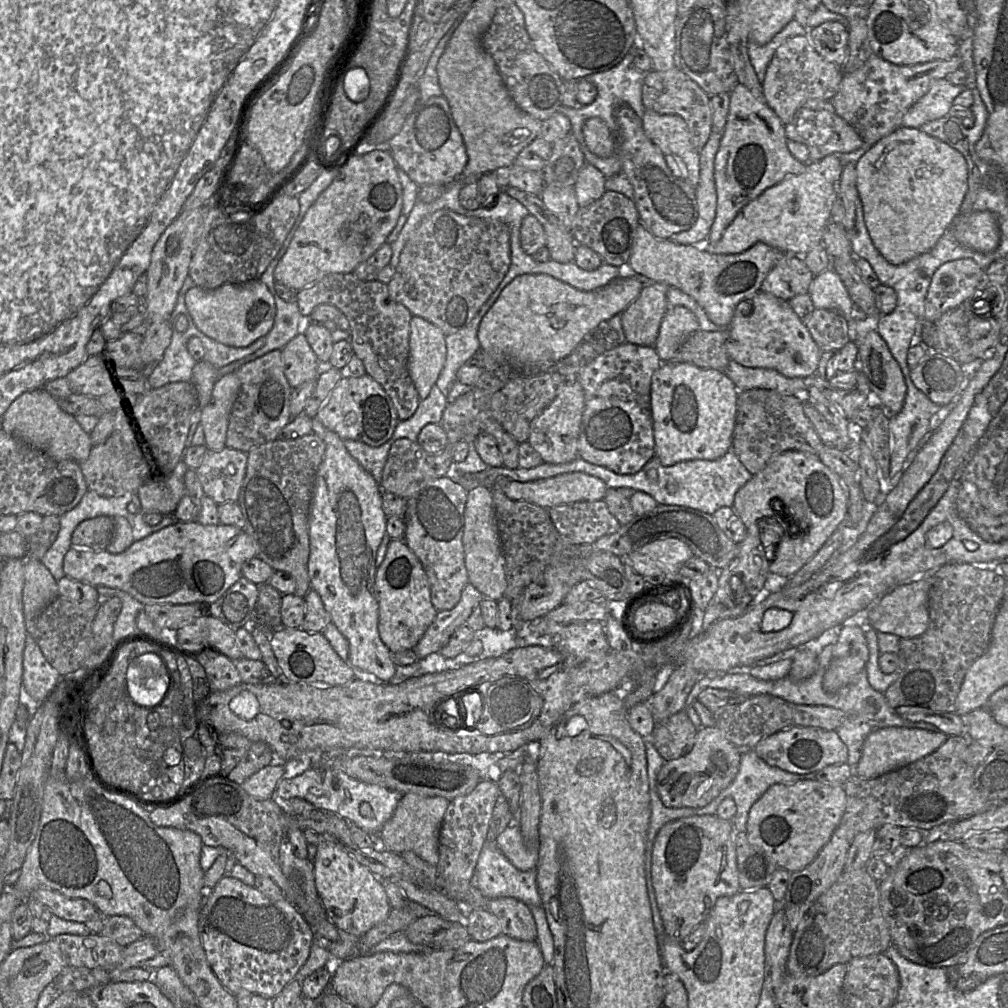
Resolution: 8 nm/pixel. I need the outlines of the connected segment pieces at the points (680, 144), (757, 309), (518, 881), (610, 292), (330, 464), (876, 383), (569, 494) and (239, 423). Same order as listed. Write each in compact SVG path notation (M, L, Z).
M645 109L642 122L645 134L661 150L673 175L696 188L700 175L699 151L692 143L684 119Z
M761 290L749 302L752 310L748 315L742 314L739 303L729 326L722 328L727 332L725 345L730 359L745 367L774 369L788 378L815 376L822 351L789 302Z
M486 840L475 868L472 884L487 898L511 897L527 906L541 906L542 901L537 887L537 871L516 869L497 847L495 841Z
M523 274L508 284L482 319L480 348L498 363L508 364L522 375L552 370L595 330L639 297L644 282L637 276L617 278L591 291L578 290L547 274Z
M312 419L312 432L326 445L323 461L319 465L309 512L310 555L308 575L310 589L315 590L331 616L331 620L349 645L350 665L368 677L388 682L395 675L396 665L391 651L386 647L378 632L378 601L375 595L376 555L386 534L386 520L382 508L383 491L357 460L347 451L344 441L333 431Z
M878 318L849 319L848 333L850 341L853 341L858 347L857 370L862 372L868 380L872 392L872 402L876 402L879 407L884 408L889 415L896 415L903 408L907 386L898 362L877 332Z
M570 472L530 482L511 481L501 489L511 500L550 509L563 504L603 500L608 487L597 477Z
M279 349L243 364L234 372L241 387L230 414L226 447L248 453L253 447L278 439L279 433L292 418L289 407L293 388L284 374Z

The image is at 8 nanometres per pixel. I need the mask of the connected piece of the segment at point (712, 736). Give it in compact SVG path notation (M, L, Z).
M718 727L699 729L693 749L687 755L667 761L661 767L656 787L668 808L702 808L715 799L735 779L743 750L735 746Z

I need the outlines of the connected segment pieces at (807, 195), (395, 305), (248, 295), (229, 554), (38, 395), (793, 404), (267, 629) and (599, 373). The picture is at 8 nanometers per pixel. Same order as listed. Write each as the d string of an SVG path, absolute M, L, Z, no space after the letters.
M838 154L807 162L804 172L786 177L750 201L726 228L718 242L705 242L702 245L716 254L737 254L757 242L763 242L785 254L803 256L822 244L825 227L831 221L832 207L839 195L843 168Z
M353 272L330 273L310 286L297 291L297 303L299 311L304 318L309 318L318 305L332 304L336 306L349 321L350 342L354 354L363 362L366 374L376 380L390 396L398 419L406 420L415 413L420 398L408 370L412 314L404 305L391 299L387 284L377 279L372 281L360 280Z
M259 279L223 284L215 289L190 288L185 304L195 326L207 337L227 346L246 347L265 337L273 326L276 305L268 287Z
M176 521L134 541L119 554L71 547L64 556L63 571L67 577L94 587L125 591L144 606L201 603L208 607L242 577L242 564L255 557L257 544L244 529Z
M43 388L18 396L3 414L1 429L56 461L81 463L88 458L93 447L90 434L81 428L73 415L64 412L57 399Z
M775 390L740 392L732 450L751 475L760 472L774 456L784 451L819 455L824 444L804 412L804 401L802 395L785 395Z
M265 583L259 586L258 601L256 603L254 621L257 628L267 636L271 637L276 630L281 629L281 604L282 594Z
M623 342L599 354L579 370L575 379L582 385L585 397L578 441L579 457L617 474L631 475L639 472L655 456L651 383L653 374L662 363L653 346Z

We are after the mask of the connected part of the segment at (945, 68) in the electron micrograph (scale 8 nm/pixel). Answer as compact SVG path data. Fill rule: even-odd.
M872 55L859 69L844 73L838 92L831 102L836 113L857 130L863 141L874 145L902 127L905 113L927 93L933 81L946 78L959 68L959 55L916 65L896 65L878 55Z

